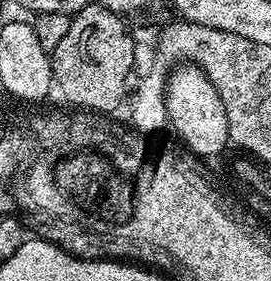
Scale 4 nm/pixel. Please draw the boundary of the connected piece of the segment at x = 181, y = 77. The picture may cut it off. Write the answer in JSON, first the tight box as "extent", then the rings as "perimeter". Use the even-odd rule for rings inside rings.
{"extent":[165,63,230,159],"perimeter":[[[181,63],[165,81],[165,106],[169,111],[169,121],[177,128],[177,133],[185,148],[194,155],[208,159],[217,157],[225,148],[230,148],[229,116],[223,107],[219,91],[209,82],[209,77],[200,65]]]}

